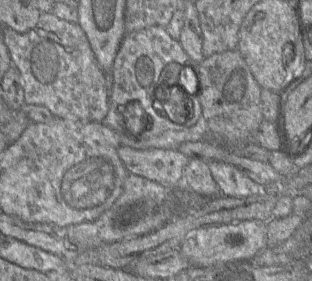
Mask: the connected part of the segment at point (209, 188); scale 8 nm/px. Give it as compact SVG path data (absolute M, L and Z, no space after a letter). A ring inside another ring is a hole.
M190 159L183 170L180 190L190 190L199 198L212 199L220 195L209 166L199 159Z

